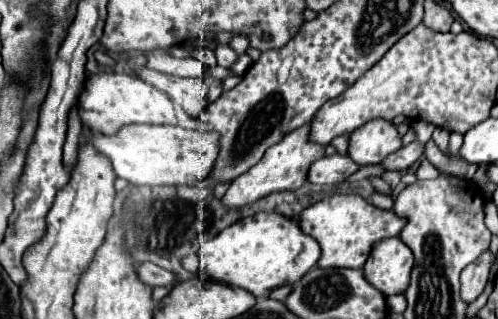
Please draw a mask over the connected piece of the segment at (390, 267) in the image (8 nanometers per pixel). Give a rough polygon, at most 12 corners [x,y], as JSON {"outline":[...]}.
{"outline":[[399,237],[377,241],[363,265],[383,295],[405,293],[413,253]]}

